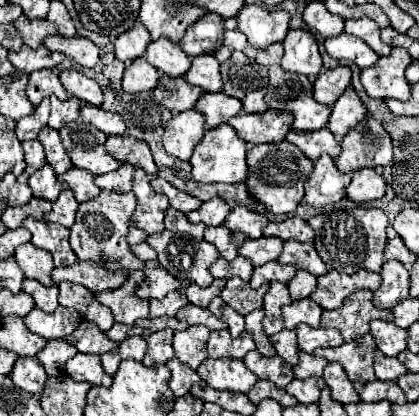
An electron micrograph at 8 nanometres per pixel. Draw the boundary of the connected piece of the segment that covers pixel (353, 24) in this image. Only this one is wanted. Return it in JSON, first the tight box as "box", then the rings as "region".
{"box":[346,18,392,56],"region":[[[370,18],[360,20],[346,20],[346,32],[364,40],[376,54],[386,56],[392,48],[380,40],[380,28]]]}

